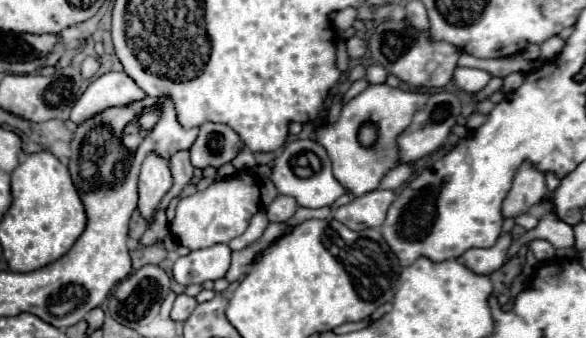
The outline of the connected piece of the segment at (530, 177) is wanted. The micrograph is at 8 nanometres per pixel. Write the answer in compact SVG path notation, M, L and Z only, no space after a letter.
M525 160L517 170L513 178L513 186L503 202L503 216L515 218L527 212L531 206L539 204L545 194L547 194L545 174L537 170L529 160Z

